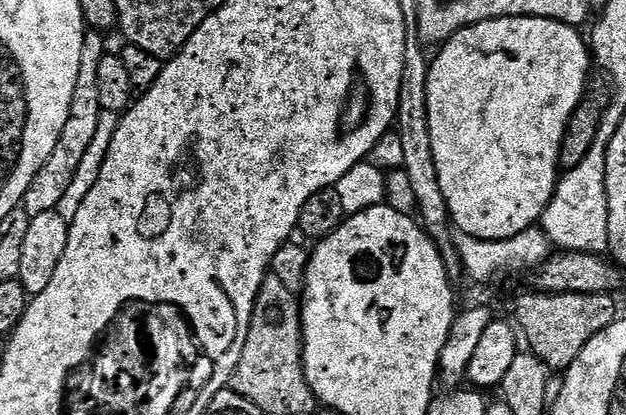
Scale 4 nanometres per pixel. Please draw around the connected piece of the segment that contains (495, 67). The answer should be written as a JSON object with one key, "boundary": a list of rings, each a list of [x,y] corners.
{"boundary":[[[495,18],[460,30],[435,51],[436,58],[434,54],[428,68],[426,112],[430,120],[430,144],[434,148],[434,164],[438,164],[438,184],[442,184],[442,196],[446,196],[448,213],[455,229],[482,240],[502,241],[517,236],[539,223],[544,209],[548,207],[556,191],[558,175],[561,173],[560,145],[568,121],[574,108],[578,108],[590,77],[590,46],[585,35],[583,38],[580,33],[575,26],[567,26],[549,18]]]}

